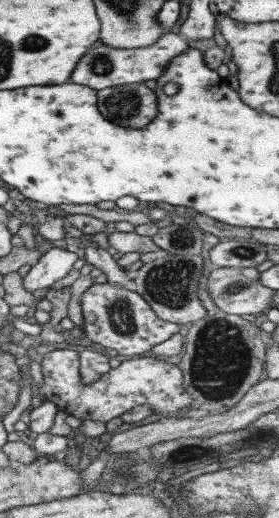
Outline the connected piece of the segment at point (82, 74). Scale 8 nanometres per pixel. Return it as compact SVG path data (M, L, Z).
M165 34L153 46L145 48L111 48L107 44L99 42L99 46L89 48L89 52L81 58L75 72L71 72L69 82L90 86L95 92L109 88L109 86L121 86L127 84L141 84L147 80L157 80L169 66L169 62L177 56L181 56L190 46L187 40L180 34Z

